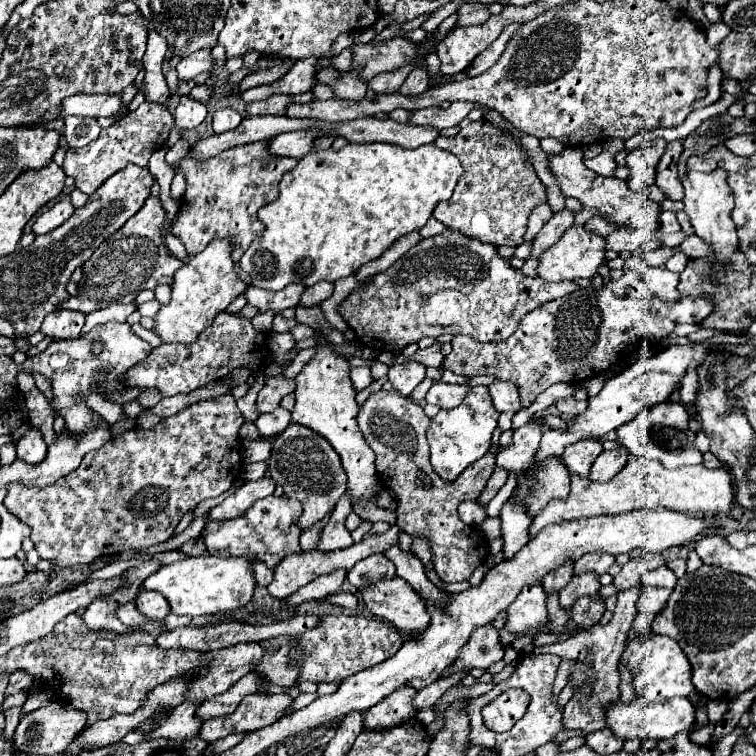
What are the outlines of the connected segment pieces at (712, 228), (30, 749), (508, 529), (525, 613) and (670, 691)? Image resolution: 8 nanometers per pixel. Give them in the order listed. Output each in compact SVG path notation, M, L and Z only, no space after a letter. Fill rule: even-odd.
M717 169L711 173L697 173L687 171L683 175L683 187L685 187L685 213L691 219L691 225L695 229L695 235L703 241L713 245L713 251L719 259L729 259L737 251L737 227L733 223L731 211L733 211L733 191L727 183L725 171Z
M51 703L47 707L41 707L37 711L23 715L23 719L19 721L17 731L15 731L15 745L21 753L35 753L35 755L61 753L73 741L73 737L77 737L83 731L85 721L87 721L87 717L83 711L67 709L67 705Z
M515 495L505 501L499 513L501 519L501 537L503 537L503 559L513 559L513 555L525 547L529 541L529 525L533 517L525 511L525 503L521 503Z
M541 585L523 587L521 595L507 609L509 631L531 631L531 633L547 633L549 629L549 613L545 607L545 591Z
M649 633L645 637L635 637L627 641L619 663L625 663L631 669L635 691L637 695L643 695L647 701L667 701L677 695L689 697L695 691L691 683L689 661L681 651L681 647L671 637L655 633Z

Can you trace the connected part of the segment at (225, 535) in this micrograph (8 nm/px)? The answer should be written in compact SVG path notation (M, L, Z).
M265 497L253 503L245 515L239 515L237 519L227 519L227 521L207 521L201 537L205 541L205 549L209 555L217 557L245 557L249 561L263 561L267 567L275 569L285 555L301 553L299 547L299 533L301 529L297 527L297 519L301 517L301 503L297 499L289 497Z

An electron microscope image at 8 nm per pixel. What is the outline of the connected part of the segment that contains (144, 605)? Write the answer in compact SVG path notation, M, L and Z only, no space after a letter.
M141 591L135 599L135 605L147 619L163 621L169 615L169 603L165 603L163 595L157 591Z

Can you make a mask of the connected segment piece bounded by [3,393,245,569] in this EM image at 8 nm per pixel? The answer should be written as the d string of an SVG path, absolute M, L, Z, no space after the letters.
M231 393L193 403L183 411L161 419L151 429L135 427L109 439L101 449L85 455L73 475L57 479L53 487L39 489L11 483L3 505L31 529L31 539L39 557L51 561L59 569L93 563L97 557L113 557L127 549L145 549L163 543L173 537L179 519L187 511L195 509L203 499L219 497L237 481L241 467L239 427L243 421L245 419Z

